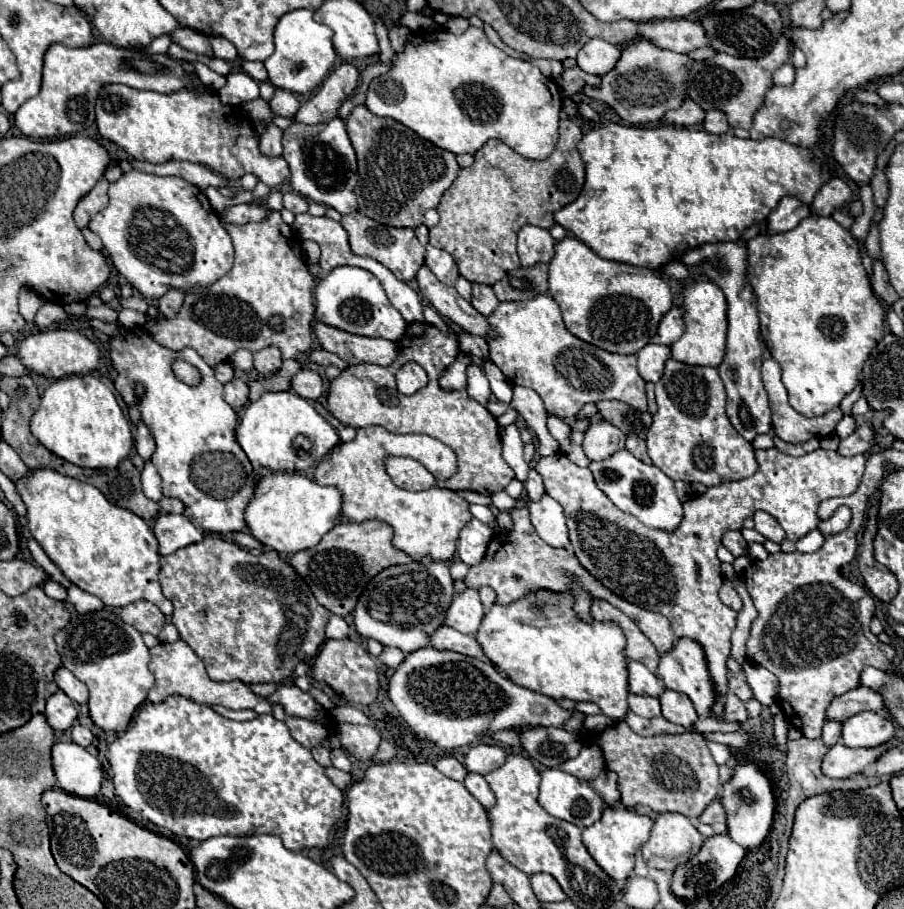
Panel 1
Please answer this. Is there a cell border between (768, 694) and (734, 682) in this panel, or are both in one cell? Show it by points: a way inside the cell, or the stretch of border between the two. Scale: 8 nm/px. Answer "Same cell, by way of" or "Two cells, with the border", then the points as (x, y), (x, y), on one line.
Two cells, with the border (742, 673), (744, 678), (747, 680), (749, 687), (753, 690), (754, 698)

